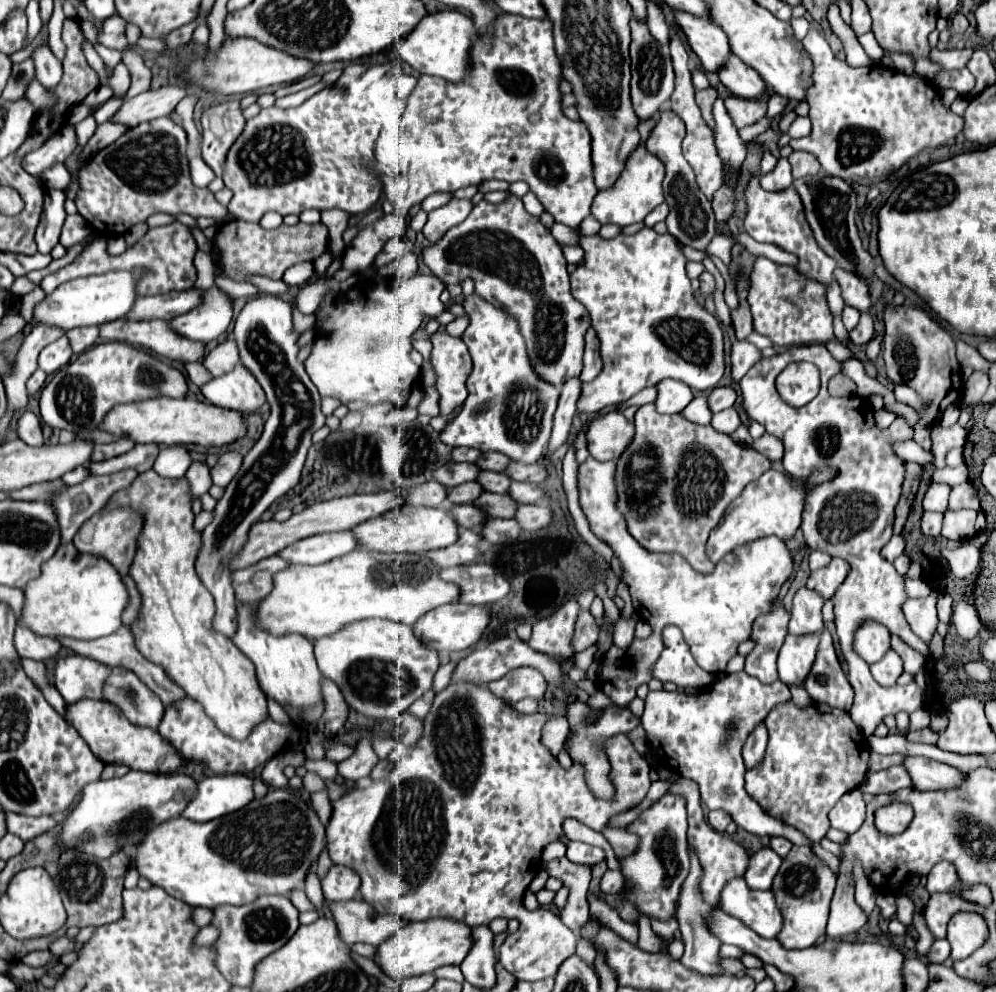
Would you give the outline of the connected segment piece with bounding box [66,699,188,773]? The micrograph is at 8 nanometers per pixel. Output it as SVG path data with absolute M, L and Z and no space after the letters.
M82 699L82 703L74 703L74 707L68 705L66 719L84 737L92 753L104 763L120 763L130 769L150 773L174 773L178 767L188 763L188 759L184 759L176 751L176 747L170 745L156 729L138 727L130 723L126 715L120 711L120 707L118 705L114 707L114 703Z

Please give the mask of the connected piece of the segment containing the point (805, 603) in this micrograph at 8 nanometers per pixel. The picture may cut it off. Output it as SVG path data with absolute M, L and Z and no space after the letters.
M808 587L798 589L792 601L792 617L788 633L792 635L820 633L824 629L822 607L824 607L824 597L818 591L812 591Z

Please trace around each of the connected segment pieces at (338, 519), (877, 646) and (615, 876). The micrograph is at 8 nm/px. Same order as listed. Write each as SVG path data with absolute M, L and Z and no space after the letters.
M382 491L382 493L372 493L372 495L350 495L350 497L338 497L338 499L330 499L330 501L320 501L314 503L310 507L306 507L302 513L292 515L288 521L278 523L278 521L258 521L254 529L250 529L250 543L246 543L242 555L238 555L238 559L234 559L234 569L242 569L242 567L250 567L270 555L276 555L278 551L286 549L288 545L296 543L298 539L310 537L310 535L318 535L318 533L328 533L328 531L348 531L354 529L356 525L370 521L378 515L384 515L400 505L404 505L406 499L404 495L396 493L396 491Z
M866 623L858 629L854 649L868 663L878 663L890 651L890 633L878 623Z
M606 871L602 881L600 881L600 891L602 893L618 893L622 887L622 873L618 871Z

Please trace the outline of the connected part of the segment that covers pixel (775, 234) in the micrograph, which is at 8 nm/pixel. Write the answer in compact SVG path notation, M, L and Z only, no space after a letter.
M754 174L746 188L746 201L748 201L748 215L746 215L744 223L746 223L748 235L754 237L756 241L772 243L788 253L794 253L798 257L798 265L796 265L798 273L808 279L812 277L814 281L822 283L828 289L830 283L834 281L832 271L836 269L836 265L834 265L834 259L826 257L824 251L814 243L812 231L804 217L804 207L802 207L800 195L794 191L794 187L788 187L786 191L770 193L761 187L759 175Z

